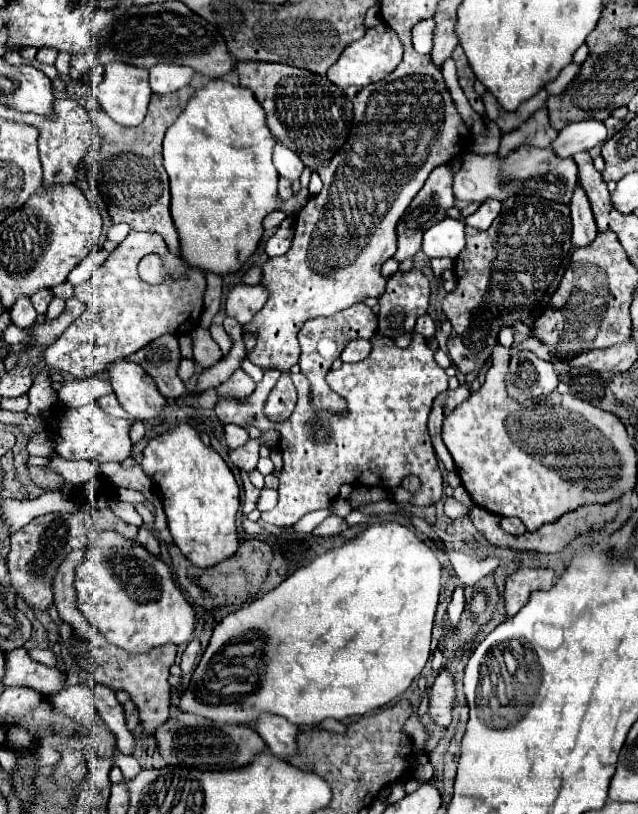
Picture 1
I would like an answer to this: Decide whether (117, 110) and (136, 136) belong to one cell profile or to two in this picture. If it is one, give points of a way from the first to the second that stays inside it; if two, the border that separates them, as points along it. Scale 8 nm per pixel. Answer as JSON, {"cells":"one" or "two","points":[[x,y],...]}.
{"cells":"two","points":[[95,86],[96,98],[99,100],[103,111],[115,123],[128,128],[136,127],[144,121],[152,94]]}

